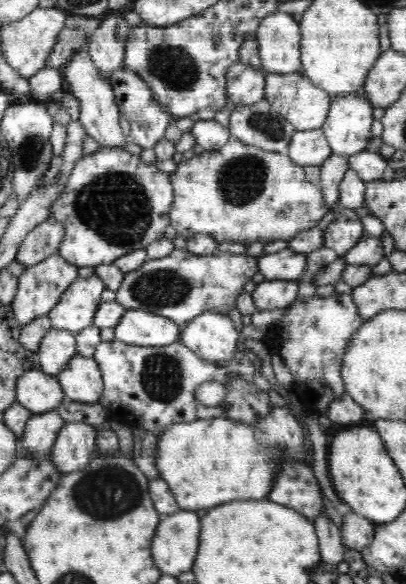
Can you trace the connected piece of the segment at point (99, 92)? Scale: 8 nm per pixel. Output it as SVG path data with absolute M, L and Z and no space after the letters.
M87 44L81 46L73 56L74 60L66 64L62 74L69 82L71 94L78 99L81 106L78 122L86 129L86 134L93 137L100 147L124 149L128 138L125 137L120 126L120 109L114 102L112 87L104 80L105 76L101 75L92 64Z

